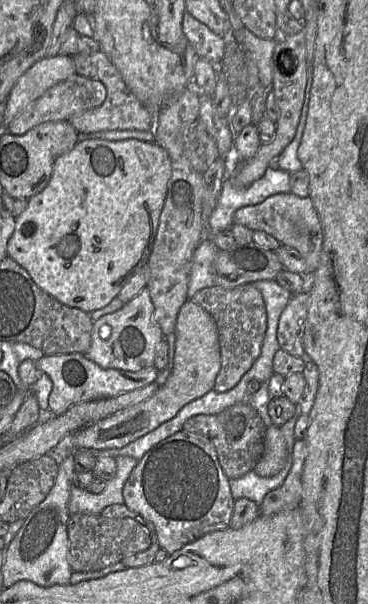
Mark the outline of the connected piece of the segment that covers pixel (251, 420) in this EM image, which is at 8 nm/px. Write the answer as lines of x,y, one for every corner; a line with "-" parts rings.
236,404
218,414
193,416
184,423
182,430
203,435
214,444
219,463
228,479
240,478
253,471
264,451
266,426
249,404

